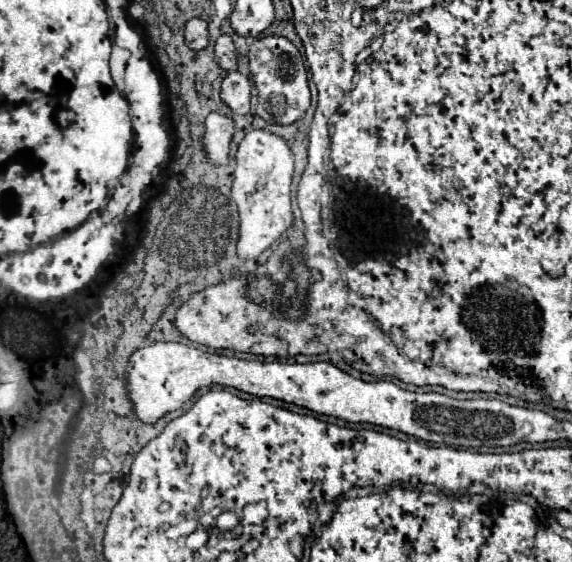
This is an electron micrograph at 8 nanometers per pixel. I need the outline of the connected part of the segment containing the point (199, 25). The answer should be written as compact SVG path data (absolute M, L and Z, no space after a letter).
M191 18L185 24L185 44L193 50L201 50L207 46L207 22L201 18Z

